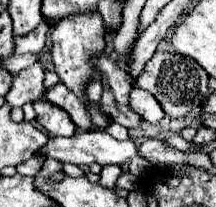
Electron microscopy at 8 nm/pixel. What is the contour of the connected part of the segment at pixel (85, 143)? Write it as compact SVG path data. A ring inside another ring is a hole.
M89 131L89 133L75 133L73 137L49 137L49 145L45 145L45 149L37 149L39 157L45 159L55 159L59 163L73 163L73 165L91 165L91 163L99 163L99 165L121 165L127 163L129 171L137 177L145 177L147 171L151 171L151 165L147 159L143 159L137 153L137 147L131 139L127 141L117 141L111 135L107 135L105 131Z

